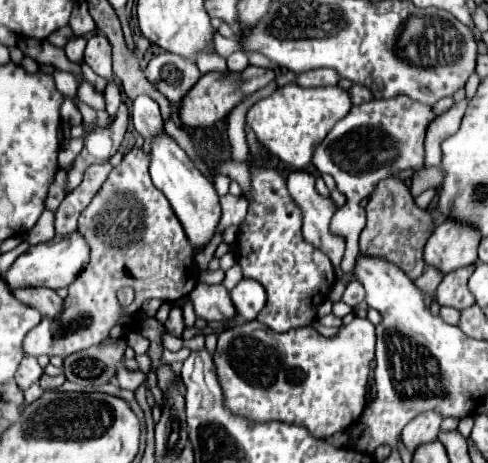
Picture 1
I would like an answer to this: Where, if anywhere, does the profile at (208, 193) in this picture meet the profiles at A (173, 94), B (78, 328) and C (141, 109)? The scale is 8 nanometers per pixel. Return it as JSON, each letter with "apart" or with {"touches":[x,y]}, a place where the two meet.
{"A":"apart","B":{"touches":[169,203]},"C":{"touches":[153,138]}}

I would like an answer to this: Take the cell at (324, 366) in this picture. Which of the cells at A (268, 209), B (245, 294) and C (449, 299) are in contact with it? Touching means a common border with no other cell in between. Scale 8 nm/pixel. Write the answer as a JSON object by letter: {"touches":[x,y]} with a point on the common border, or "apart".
{"A":{"touches":[278,331]},"B":{"touches":[247,320]},"C":"apart"}

